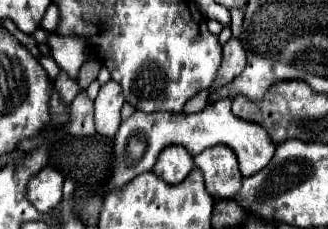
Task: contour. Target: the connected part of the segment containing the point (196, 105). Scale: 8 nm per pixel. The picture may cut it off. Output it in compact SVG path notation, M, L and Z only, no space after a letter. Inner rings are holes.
M201 90L197 96L193 96L187 104L185 104L185 112L191 114L191 112L199 112L207 106L207 98L209 98L209 90Z

